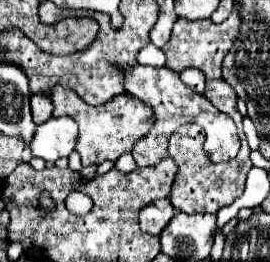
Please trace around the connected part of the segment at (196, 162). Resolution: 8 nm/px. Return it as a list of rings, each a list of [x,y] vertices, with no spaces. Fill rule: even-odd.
[[[197,125],[179,127],[171,135],[169,155],[179,165],[179,171],[175,175],[175,183],[173,183],[173,191],[171,191],[169,199],[177,211],[183,211],[183,213],[205,213],[205,211],[217,213],[221,207],[231,205],[243,193],[245,177],[247,177],[249,169],[253,167],[253,163],[249,159],[251,149],[247,145],[243,131],[239,133],[239,137],[241,137],[241,149],[239,149],[239,155],[235,159],[231,159],[229,163],[211,163],[203,151],[201,131]]]

